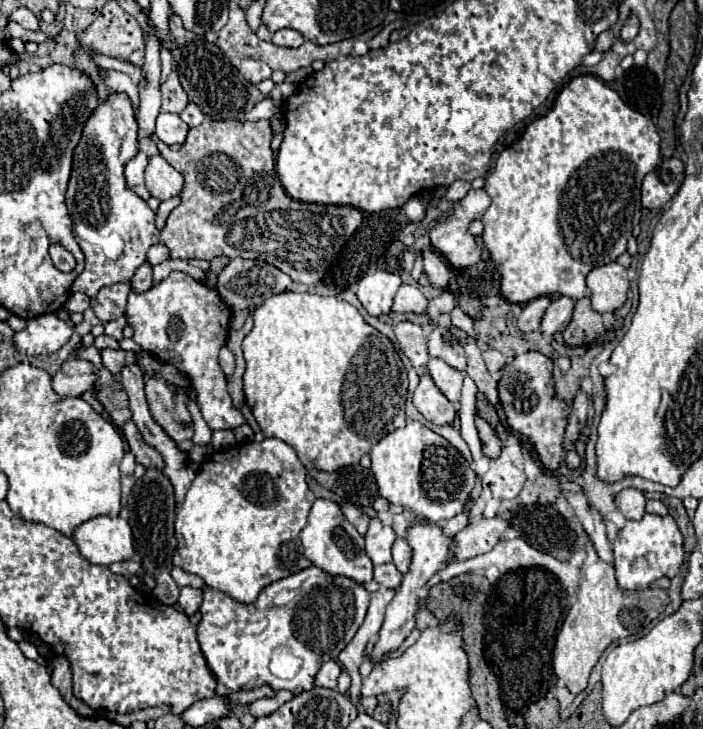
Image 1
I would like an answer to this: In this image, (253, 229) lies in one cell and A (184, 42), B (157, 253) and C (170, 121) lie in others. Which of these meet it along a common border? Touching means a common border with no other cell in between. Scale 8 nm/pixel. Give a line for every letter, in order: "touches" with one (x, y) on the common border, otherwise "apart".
A: touches (224, 120)
B: touches (166, 247)
C: touches (186, 136)

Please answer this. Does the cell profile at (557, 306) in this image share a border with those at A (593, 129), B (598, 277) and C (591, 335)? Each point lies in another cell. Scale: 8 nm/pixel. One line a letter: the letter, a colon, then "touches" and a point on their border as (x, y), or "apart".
A: touches (569, 297)
B: apart
C: touches (571, 317)

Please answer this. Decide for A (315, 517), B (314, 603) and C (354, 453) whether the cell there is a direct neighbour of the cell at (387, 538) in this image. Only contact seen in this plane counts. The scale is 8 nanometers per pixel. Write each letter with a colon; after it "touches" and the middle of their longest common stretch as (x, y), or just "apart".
A: touches (366, 552)
B: apart
C: apart

